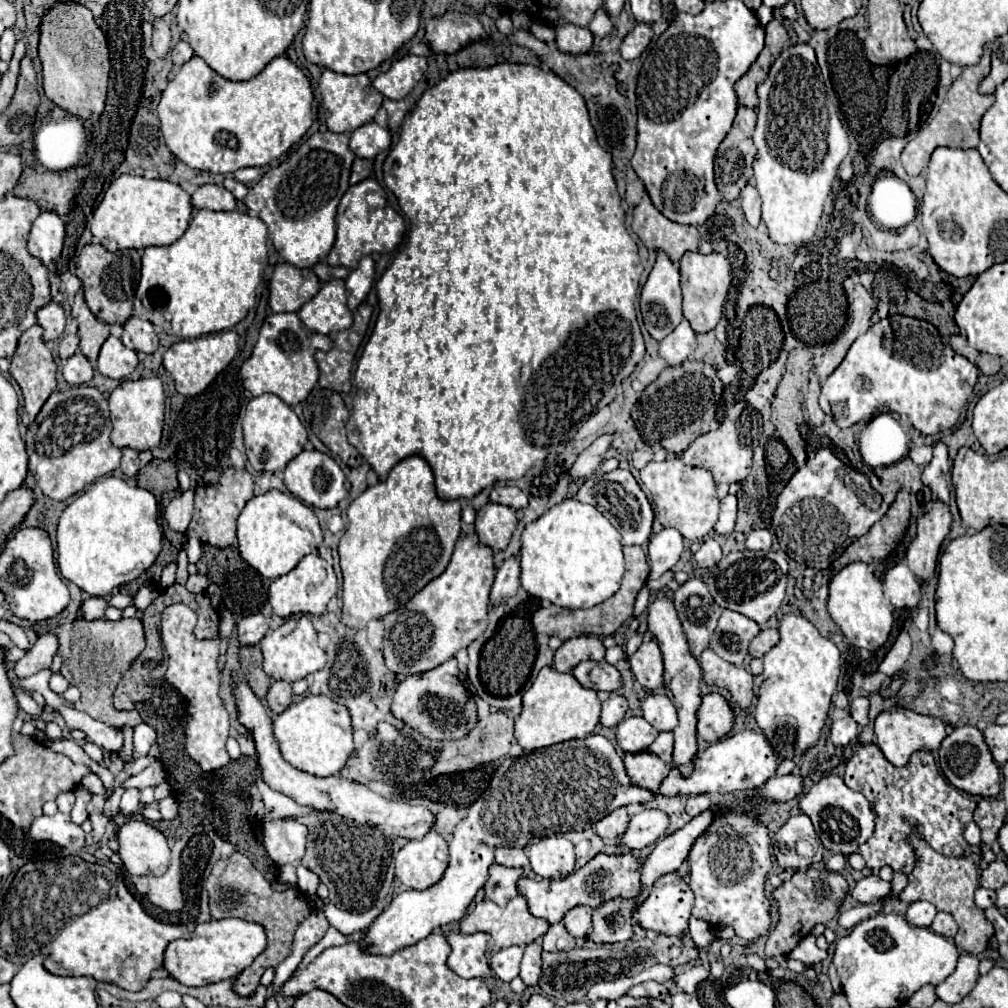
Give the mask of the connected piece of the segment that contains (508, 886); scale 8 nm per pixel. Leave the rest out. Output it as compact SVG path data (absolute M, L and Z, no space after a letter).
M492 863L488 869L488 881L484 883L484 897L504 907L510 899L518 895L516 881L522 877L522 869L510 869L498 863Z

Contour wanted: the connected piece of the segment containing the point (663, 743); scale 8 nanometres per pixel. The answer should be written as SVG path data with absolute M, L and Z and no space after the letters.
M662 731L658 735L658 739L648 747L648 751L656 753L666 765L672 765L672 747L674 747L674 739L670 731Z

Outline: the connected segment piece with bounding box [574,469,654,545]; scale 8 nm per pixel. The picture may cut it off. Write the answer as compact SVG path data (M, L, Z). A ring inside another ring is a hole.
M616 469L612 473L588 477L582 483L582 487L578 489L574 499L596 507L618 529L618 533L622 535L622 545L642 545L648 541L650 531L652 531L654 513L652 513L652 507L644 495L644 491L638 487L638 483L630 471Z

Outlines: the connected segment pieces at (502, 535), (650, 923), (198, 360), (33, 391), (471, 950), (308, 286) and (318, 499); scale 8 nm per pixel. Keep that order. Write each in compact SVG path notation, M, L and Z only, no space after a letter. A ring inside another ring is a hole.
M486 503L476 515L476 533L482 543L490 545L494 551L506 549L514 529L518 525L516 511L500 503Z
M668 873L654 883L648 899L634 913L634 919L644 929L654 929L664 935L682 935L688 929L688 917L692 905L694 905L694 893L688 887L688 883L678 873Z
M230 329L230 331L214 333L214 335L178 341L164 353L162 363L164 363L164 369L174 377L176 391L180 395L192 397L192 395L202 393L214 381L214 377L234 359L236 353L238 353L238 333Z
M34 325L22 333L22 337L18 341L18 349L16 349L12 363L10 363L10 373L16 379L16 383L20 385L22 395L24 395L22 423L30 425L36 419L36 415L40 413L44 401L56 389L56 363L54 363L50 351L46 349L46 345L42 343L42 327L40 325Z
M450 933L446 935L446 941L450 945L450 955L446 965L460 977L472 979L472 977L490 977L490 967L486 959L486 933L474 933L474 935L462 935L462 933Z
M280 263L270 277L270 309L272 313L296 313L318 293L318 289L320 281L314 271Z
M304 449L298 457L294 457L286 465L284 485L288 487L288 491L294 497L298 497L306 505L318 507L318 509L334 509L342 499L346 499L346 495L350 491L350 483L344 477L338 463L332 457L328 457L326 453L320 453L316 449Z

